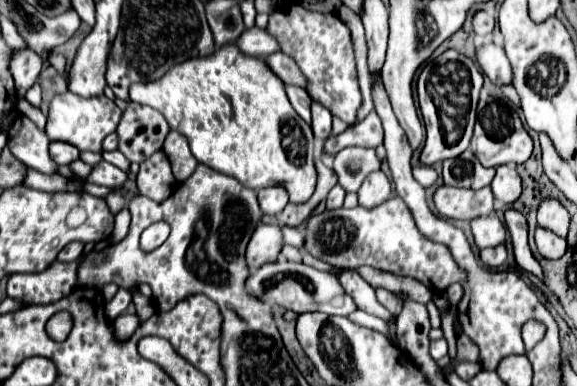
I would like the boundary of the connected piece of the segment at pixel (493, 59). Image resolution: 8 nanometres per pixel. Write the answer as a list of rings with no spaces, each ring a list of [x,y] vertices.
[[[491,43],[477,47],[477,63],[495,85],[511,83],[511,67],[501,45]]]

